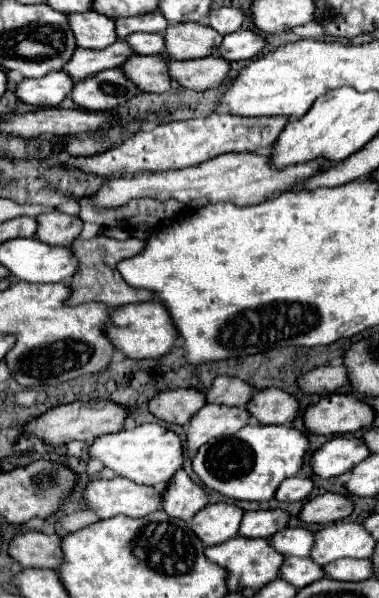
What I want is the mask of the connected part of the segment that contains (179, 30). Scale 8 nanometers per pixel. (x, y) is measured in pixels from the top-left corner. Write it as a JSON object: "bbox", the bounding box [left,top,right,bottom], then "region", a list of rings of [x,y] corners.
{"bbox":[163,22,223,60],"region":[[[195,22],[169,24],[163,38],[165,38],[165,54],[175,60],[211,56],[215,54],[215,48],[223,40],[223,36],[213,28]]]}

